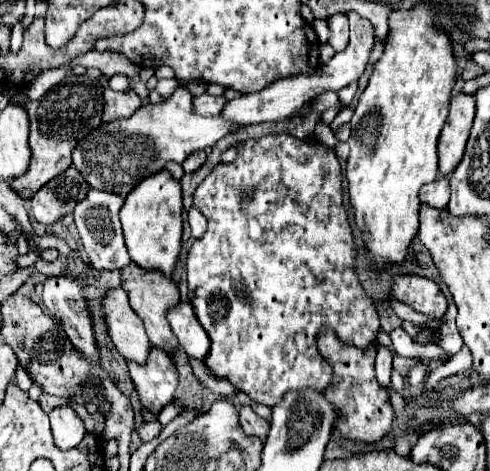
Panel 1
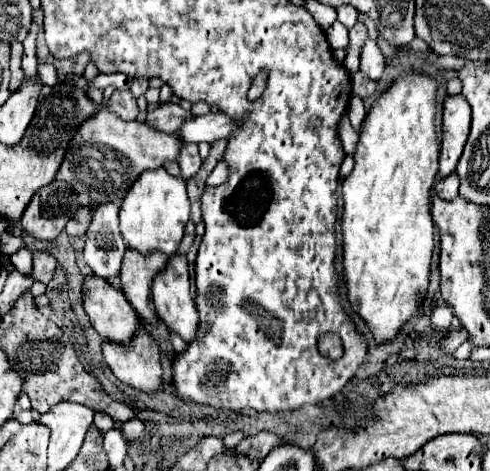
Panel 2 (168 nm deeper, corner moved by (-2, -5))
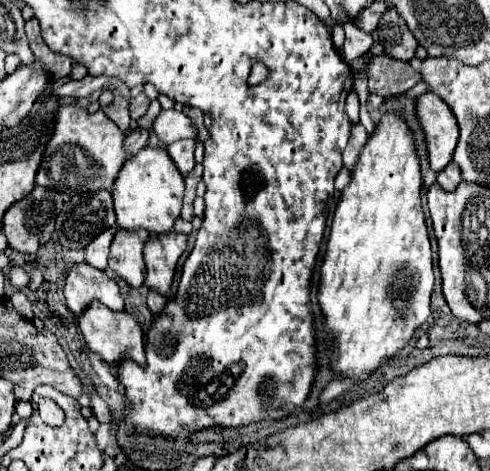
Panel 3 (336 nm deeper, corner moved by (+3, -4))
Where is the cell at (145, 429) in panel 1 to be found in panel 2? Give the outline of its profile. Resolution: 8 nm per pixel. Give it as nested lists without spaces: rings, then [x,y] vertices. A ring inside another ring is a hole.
[[[134,417],[134,419],[130,419],[124,427],[122,427],[122,431],[124,431],[124,435],[128,437],[128,439],[140,439],[142,435],[144,435],[144,423],[138,419],[138,417]]]

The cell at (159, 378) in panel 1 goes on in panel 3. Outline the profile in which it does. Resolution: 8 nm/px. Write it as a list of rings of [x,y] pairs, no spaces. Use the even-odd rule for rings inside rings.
[[[93,300],[79,316],[79,330],[89,346],[89,350],[101,354],[101,358],[109,364],[117,364],[121,360],[121,356],[129,356],[133,360],[137,360],[137,364],[145,364],[145,346],[143,346],[143,330],[139,328],[137,320],[121,310],[121,312],[113,312],[107,306],[103,306],[101,302]]]

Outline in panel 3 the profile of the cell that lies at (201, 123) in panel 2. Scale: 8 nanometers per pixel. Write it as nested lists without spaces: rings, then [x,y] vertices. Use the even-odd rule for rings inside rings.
[[[161,110],[159,116],[153,120],[153,132],[163,144],[177,142],[181,138],[195,136],[195,126],[189,118],[179,110]]]

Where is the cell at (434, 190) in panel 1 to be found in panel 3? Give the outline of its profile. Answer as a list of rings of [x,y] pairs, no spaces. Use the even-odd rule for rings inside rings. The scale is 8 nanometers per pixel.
[[[449,162],[439,174],[437,174],[437,182],[443,186],[443,190],[455,190],[461,182],[461,170],[455,162]]]

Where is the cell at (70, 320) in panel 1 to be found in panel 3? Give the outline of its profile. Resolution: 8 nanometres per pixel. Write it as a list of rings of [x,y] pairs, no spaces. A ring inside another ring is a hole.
[[[13,292],[13,294],[9,294],[7,296],[11,302],[13,302],[13,308],[23,316],[23,318],[33,318],[33,310],[31,310],[31,304],[29,304],[29,300],[27,300],[27,296],[23,294],[23,292]]]

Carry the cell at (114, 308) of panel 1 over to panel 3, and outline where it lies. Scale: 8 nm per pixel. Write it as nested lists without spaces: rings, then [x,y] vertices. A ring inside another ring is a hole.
[[[87,262],[75,264],[67,272],[63,294],[73,314],[81,314],[81,310],[85,310],[85,306],[95,298],[111,310],[123,310],[123,298],[115,280]]]

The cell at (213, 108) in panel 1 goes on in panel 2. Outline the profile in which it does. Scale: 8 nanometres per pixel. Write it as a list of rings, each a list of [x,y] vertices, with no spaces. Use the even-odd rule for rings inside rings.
[[[168,103],[168,105],[160,105],[158,109],[150,111],[150,113],[146,115],[146,121],[148,121],[152,127],[164,131],[164,133],[176,133],[176,131],[184,125],[184,121],[186,121],[188,117],[194,117],[194,113],[182,109],[180,105],[174,105],[174,103],[170,105],[170,103]]]

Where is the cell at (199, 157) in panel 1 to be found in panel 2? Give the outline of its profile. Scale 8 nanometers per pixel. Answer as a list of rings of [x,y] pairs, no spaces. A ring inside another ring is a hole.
[[[186,143],[184,149],[182,149],[182,155],[178,157],[178,163],[180,163],[180,169],[182,169],[182,175],[190,175],[194,177],[202,165],[202,157],[198,153],[198,145],[196,143]]]

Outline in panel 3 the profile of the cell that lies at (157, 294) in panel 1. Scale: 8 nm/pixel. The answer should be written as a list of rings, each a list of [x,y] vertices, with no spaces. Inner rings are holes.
[[[117,226],[111,242],[109,268],[135,288],[145,280],[143,244],[147,236],[147,230],[123,230]]]

